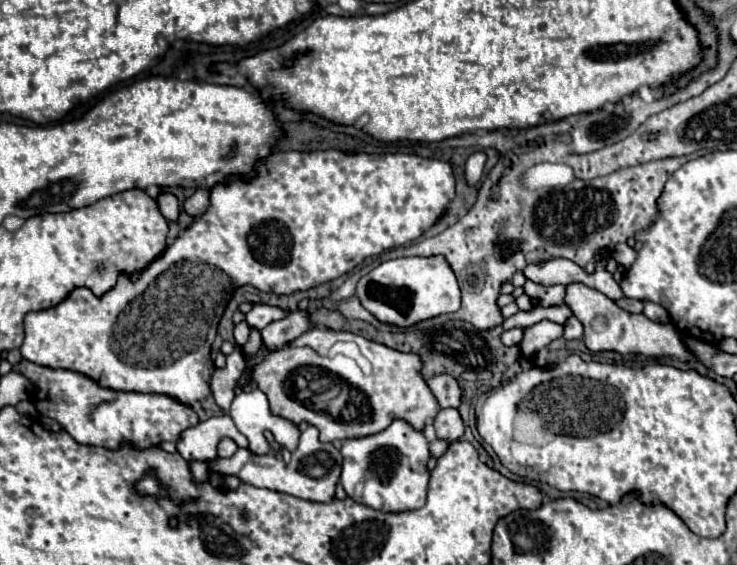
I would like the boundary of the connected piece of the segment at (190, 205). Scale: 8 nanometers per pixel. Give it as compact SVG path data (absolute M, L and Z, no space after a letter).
M198 189L190 199L184 201L184 211L188 215L200 215L200 213L204 213L206 207L208 207L208 193L210 193L208 189Z

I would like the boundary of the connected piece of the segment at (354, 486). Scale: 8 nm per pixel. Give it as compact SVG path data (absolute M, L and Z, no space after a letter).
M394 421L382 433L358 439L346 439L342 445L342 477L340 483L350 499L366 503L378 511L412 511L426 503L428 485L428 443L422 431L414 431L406 421Z

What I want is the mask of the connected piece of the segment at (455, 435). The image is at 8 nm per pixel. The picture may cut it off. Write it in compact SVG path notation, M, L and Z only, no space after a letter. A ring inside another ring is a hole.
M442 409L434 419L434 429L436 429L436 439L448 443L458 441L464 435L464 423L460 419L458 409Z

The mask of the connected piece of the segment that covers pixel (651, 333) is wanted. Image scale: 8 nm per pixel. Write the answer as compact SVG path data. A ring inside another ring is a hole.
M584 283L566 285L564 303L570 307L572 315L580 319L584 325L584 343L590 351L618 351L618 353L642 353L646 357L678 357L680 361L692 359L688 349L684 347L680 333L674 325L654 323L644 315L632 315L620 309L612 299L586 287Z

